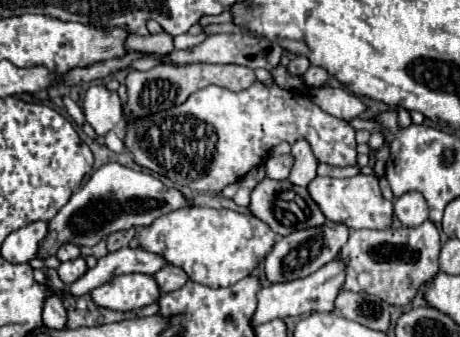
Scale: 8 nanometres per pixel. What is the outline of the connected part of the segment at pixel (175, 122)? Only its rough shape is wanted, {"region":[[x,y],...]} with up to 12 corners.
{"region":[[218,85],[126,125],[138,165],[220,191],[298,139],[356,165],[306,95]]}

